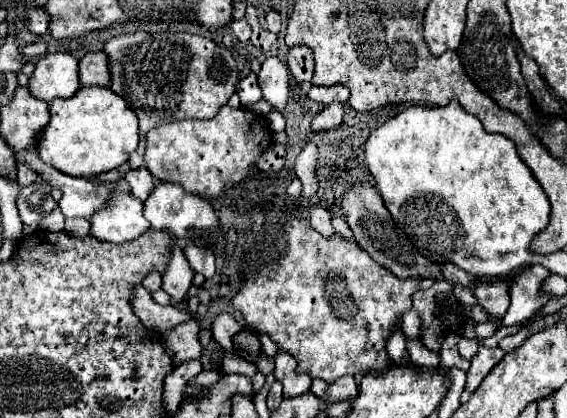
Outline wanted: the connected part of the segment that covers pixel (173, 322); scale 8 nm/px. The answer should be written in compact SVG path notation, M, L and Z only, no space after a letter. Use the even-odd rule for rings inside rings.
M143 286L135 288L135 292L131 294L131 308L137 314L137 318L145 324L145 328L151 328L157 332L165 332L191 318L187 316L187 312L181 312L173 306L155 304L151 300L151 294Z

